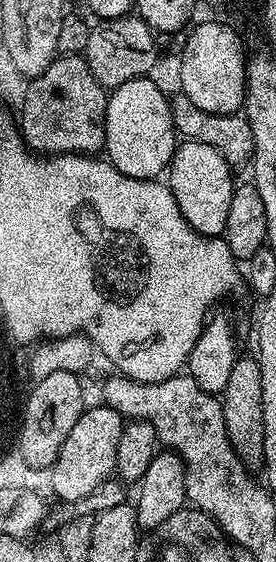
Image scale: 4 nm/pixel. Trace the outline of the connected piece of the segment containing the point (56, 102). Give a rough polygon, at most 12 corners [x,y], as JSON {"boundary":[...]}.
{"boundary":[[85,57],[31,80],[22,136],[42,156],[97,155],[107,87]]}

